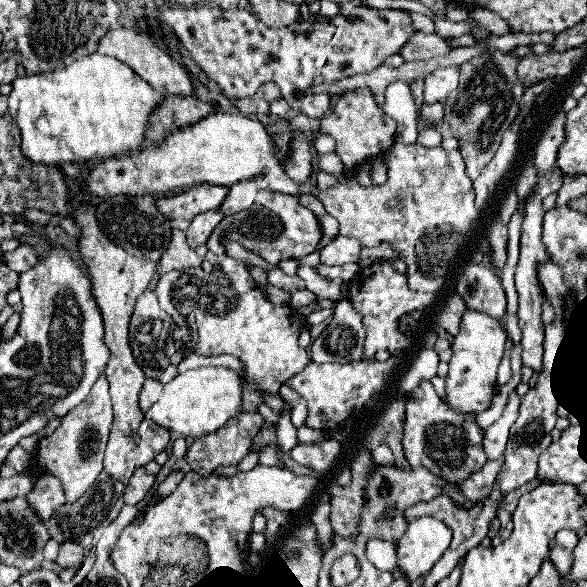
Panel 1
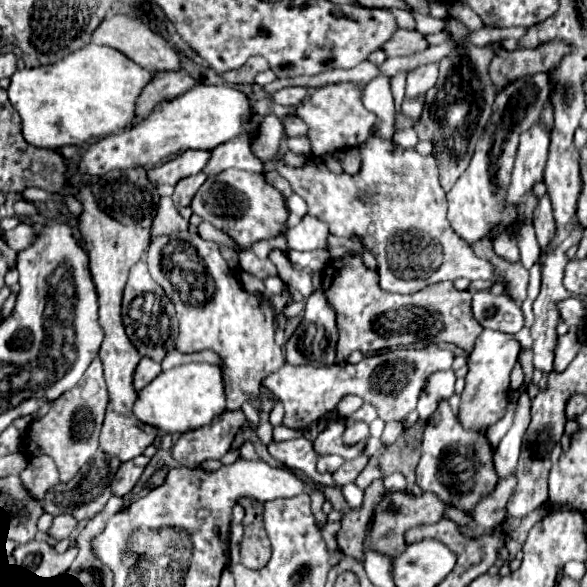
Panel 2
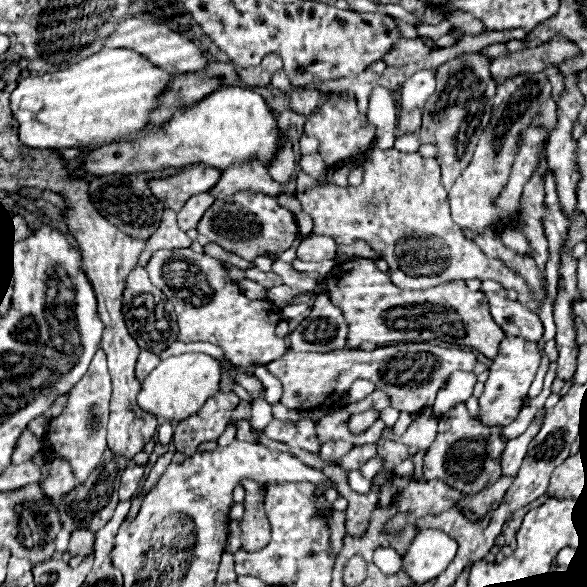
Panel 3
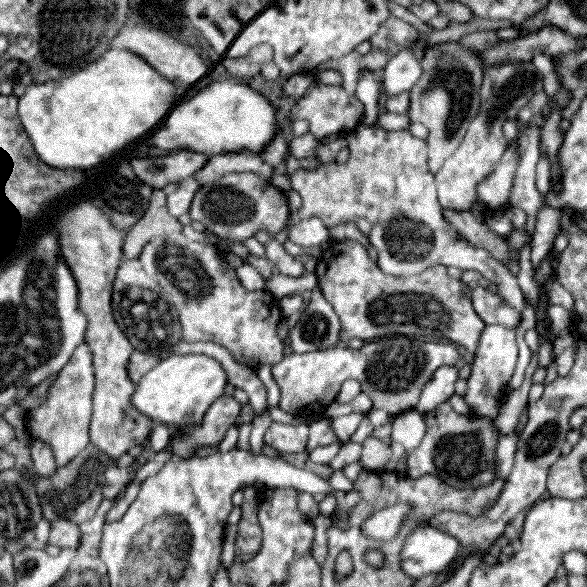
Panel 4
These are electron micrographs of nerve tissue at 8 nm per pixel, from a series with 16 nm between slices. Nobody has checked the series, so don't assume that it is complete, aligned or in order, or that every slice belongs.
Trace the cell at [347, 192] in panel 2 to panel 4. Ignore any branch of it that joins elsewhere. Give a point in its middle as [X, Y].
[387, 192]

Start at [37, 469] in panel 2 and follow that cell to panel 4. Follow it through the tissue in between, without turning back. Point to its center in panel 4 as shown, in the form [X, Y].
[43, 456]

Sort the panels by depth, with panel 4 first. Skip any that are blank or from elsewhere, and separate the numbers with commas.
4, 3, 1, 2

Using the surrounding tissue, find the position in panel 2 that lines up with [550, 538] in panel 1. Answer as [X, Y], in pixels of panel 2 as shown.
[559, 570]

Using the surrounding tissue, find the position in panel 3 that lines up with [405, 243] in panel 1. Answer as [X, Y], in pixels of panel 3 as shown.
[382, 243]

